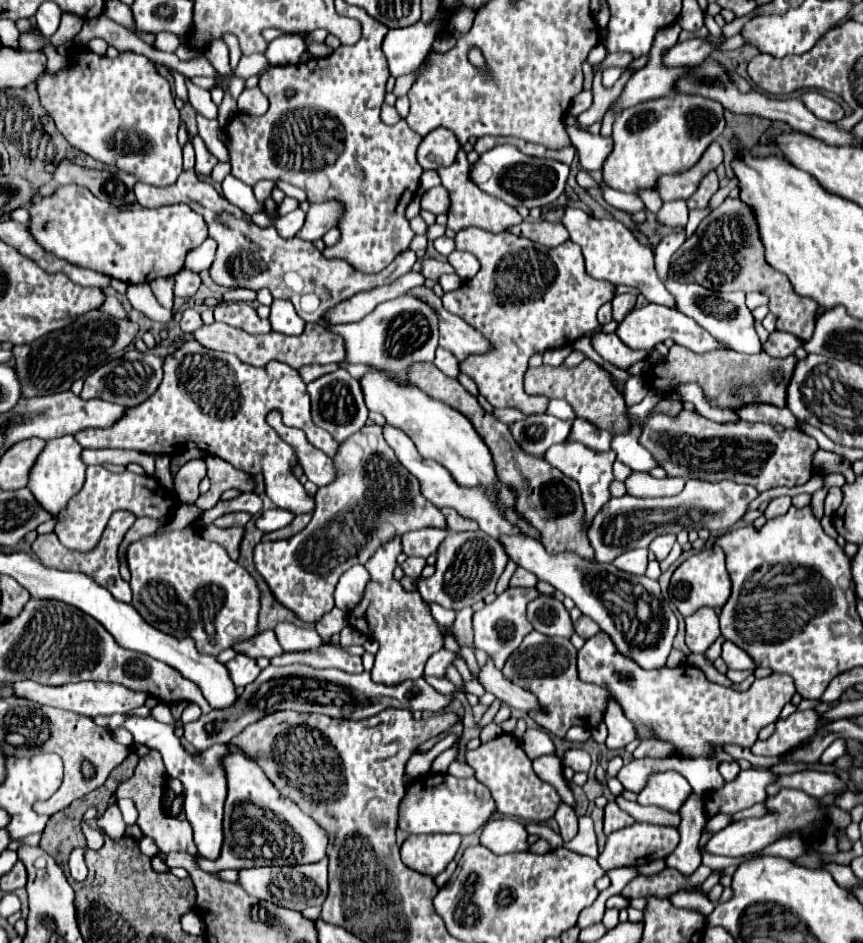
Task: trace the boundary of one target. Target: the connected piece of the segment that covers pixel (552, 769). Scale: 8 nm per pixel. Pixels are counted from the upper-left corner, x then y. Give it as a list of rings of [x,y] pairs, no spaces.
[[[543,755],[532,761],[534,772],[541,780],[552,784],[561,796],[562,801],[572,808],[575,799],[562,774],[562,764],[556,755]]]

